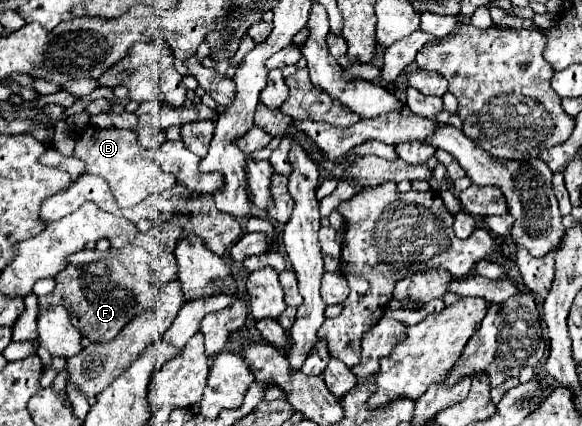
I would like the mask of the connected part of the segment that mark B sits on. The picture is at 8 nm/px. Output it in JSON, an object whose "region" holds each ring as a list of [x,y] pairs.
{"region":[[[86,126],[74,134],[76,148],[74,156],[86,162],[86,174],[100,176],[108,182],[112,196],[116,198],[116,204],[120,208],[130,208],[150,194],[158,194],[162,190],[168,190],[176,184],[176,178],[172,174],[166,174],[154,166],[154,162],[146,160],[144,156],[134,156],[132,152],[140,152],[140,144],[136,140],[136,132],[132,130],[120,130],[120,128],[98,128],[98,126]]]}

